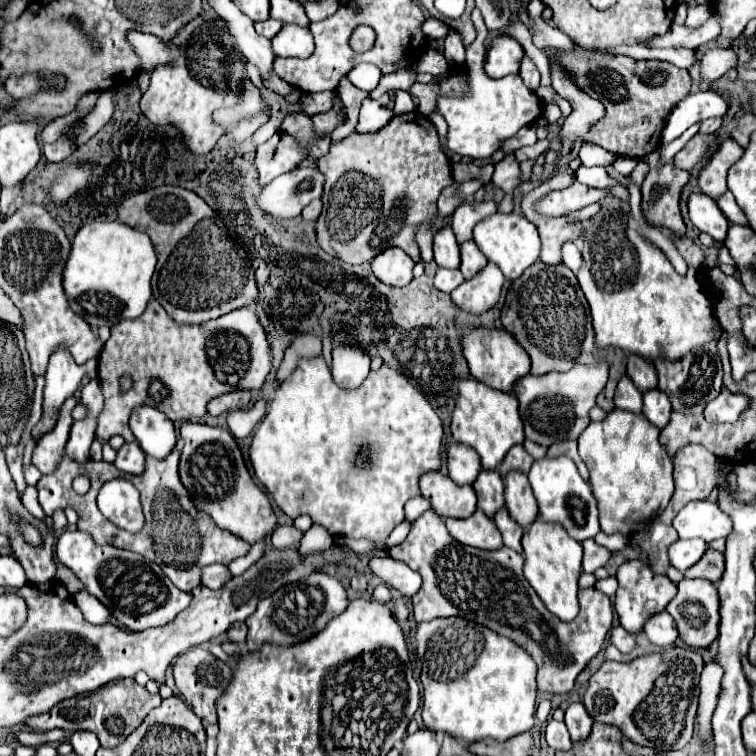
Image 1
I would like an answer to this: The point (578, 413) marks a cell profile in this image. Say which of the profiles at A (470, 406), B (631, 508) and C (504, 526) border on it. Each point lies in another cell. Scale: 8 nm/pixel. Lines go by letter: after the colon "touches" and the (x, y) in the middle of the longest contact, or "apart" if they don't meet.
A: touches (519, 413)
B: touches (584, 430)
C: apart

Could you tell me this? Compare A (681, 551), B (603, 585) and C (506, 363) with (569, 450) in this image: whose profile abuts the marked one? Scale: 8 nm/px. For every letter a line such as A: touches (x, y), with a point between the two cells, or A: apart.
A: apart
B: apart
C: apart

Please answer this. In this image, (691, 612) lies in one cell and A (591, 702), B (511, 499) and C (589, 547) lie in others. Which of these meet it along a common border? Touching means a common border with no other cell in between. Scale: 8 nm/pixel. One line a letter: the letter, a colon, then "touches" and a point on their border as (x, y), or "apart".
A: touches (690, 646)
B: apart
C: apart

